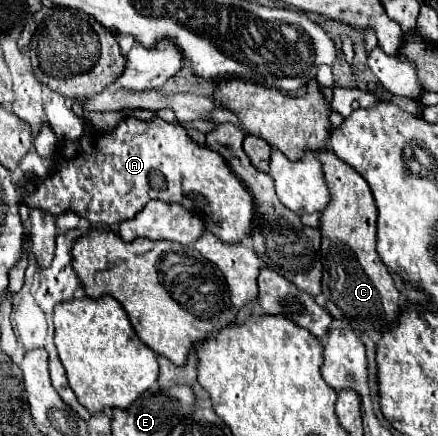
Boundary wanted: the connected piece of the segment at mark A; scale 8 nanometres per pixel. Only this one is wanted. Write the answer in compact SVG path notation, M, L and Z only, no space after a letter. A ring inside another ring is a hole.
M128 117L98 141L84 135L76 151L69 149L67 141L52 173L38 181L36 191L28 197L30 207L42 207L52 215L72 209L90 225L114 225L132 219L150 199L160 199L188 207L204 221L206 231L232 245L252 235L256 201L250 189L228 169L224 157L198 147L178 123L166 123L160 117L152 121Z

